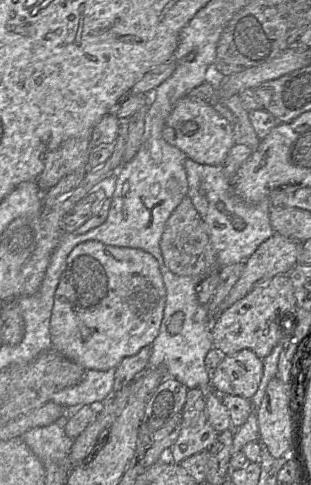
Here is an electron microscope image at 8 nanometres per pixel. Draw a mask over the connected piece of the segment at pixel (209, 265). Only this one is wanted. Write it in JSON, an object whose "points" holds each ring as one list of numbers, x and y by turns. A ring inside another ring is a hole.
{"points":[[186,196,166,222,160,240,160,249,167,268,175,275,203,281,219,273,219,264,207,227]]}

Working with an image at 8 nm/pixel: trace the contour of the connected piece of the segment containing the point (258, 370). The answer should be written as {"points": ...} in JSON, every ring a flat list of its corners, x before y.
{"points":[[249,349,223,356,211,373,211,390,221,396,239,396,250,400,263,375,263,360]]}

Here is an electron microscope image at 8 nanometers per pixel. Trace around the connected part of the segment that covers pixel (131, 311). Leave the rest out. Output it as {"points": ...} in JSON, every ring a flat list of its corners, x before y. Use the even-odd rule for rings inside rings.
{"points":[[98,241,80,243,68,255,55,291,50,318,51,349,86,371,116,369,125,358,135,356,142,348,152,345,160,332,165,304,166,288,158,262,151,254]]}

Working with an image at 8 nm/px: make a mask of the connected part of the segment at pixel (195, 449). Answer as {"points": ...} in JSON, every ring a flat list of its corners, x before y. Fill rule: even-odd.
{"points":[[200,388,188,390,182,411,182,428,167,455,176,464,199,452,208,451,219,434,209,424,206,416,206,393,207,390]]}

